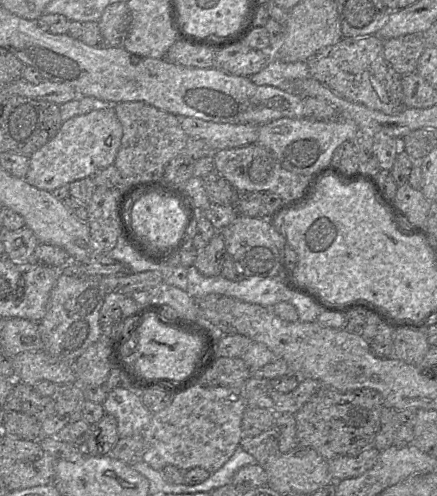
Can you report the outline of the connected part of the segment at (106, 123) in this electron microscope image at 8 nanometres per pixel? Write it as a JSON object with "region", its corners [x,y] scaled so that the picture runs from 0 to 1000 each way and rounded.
{"region":[[[224,212],[204,228],[178,230],[146,244],[126,276],[66,315],[57,363],[94,383],[119,387],[169,365],[208,359],[261,331],[279,272],[279,252],[256,212]]]}

